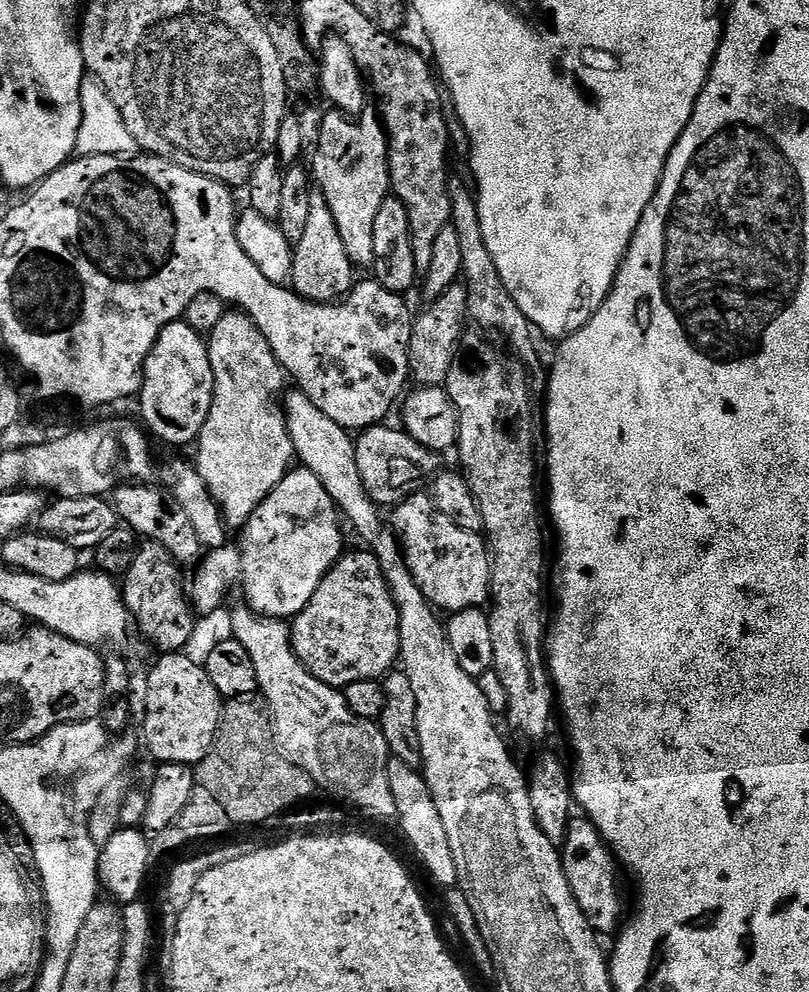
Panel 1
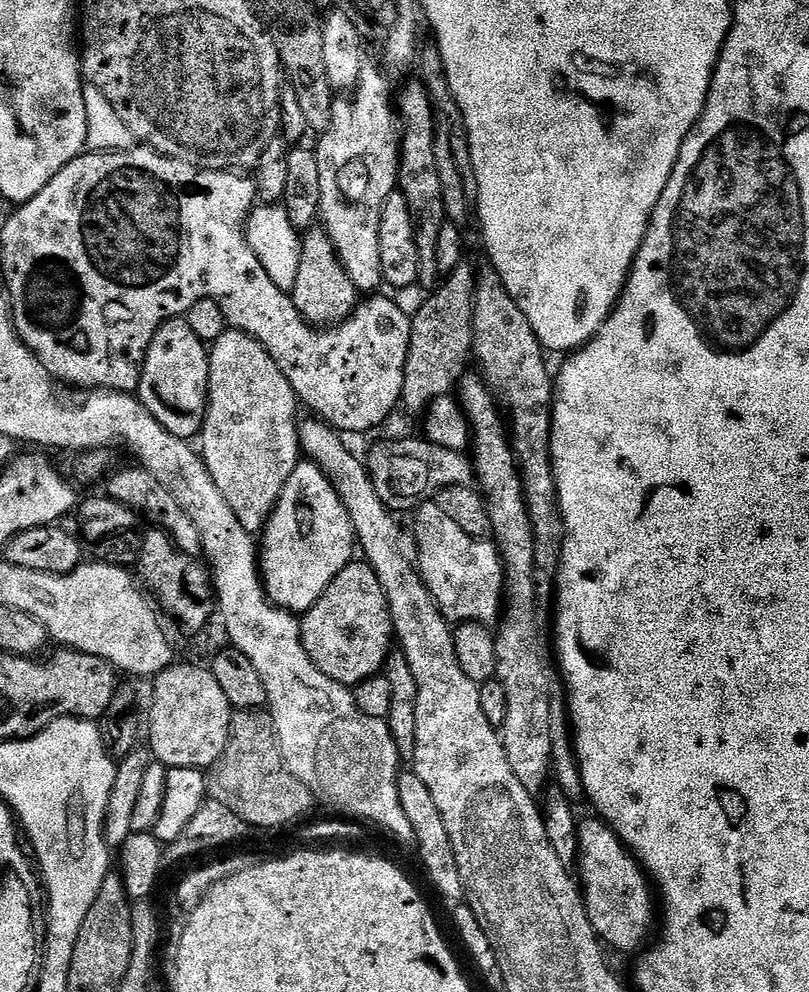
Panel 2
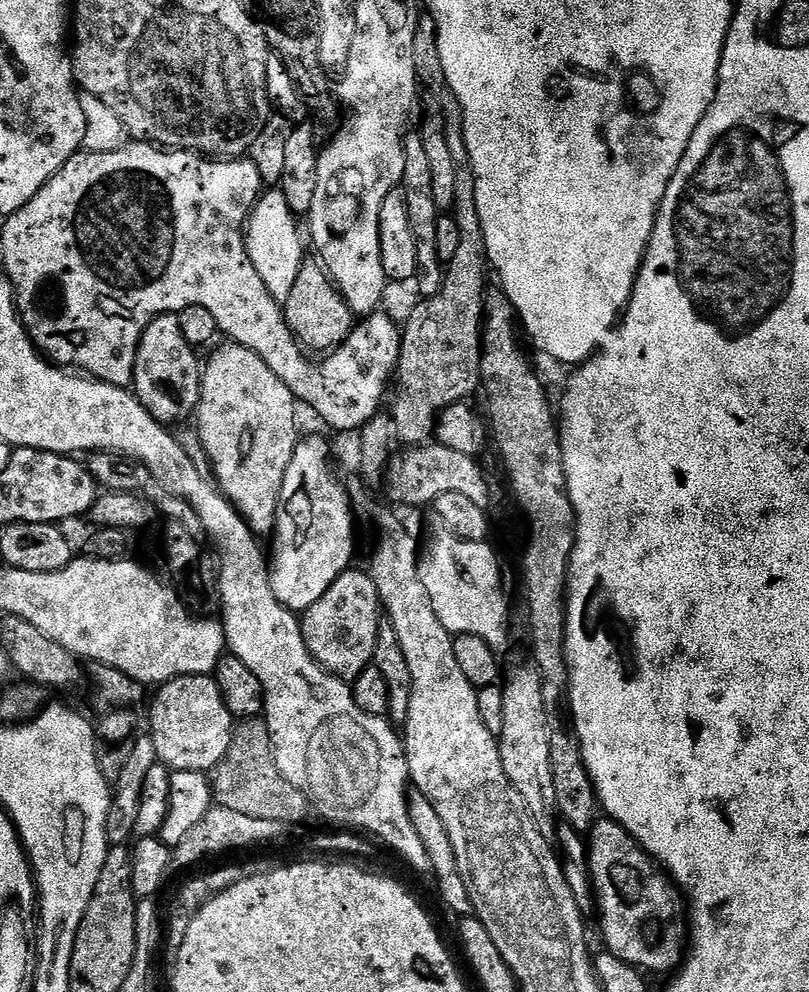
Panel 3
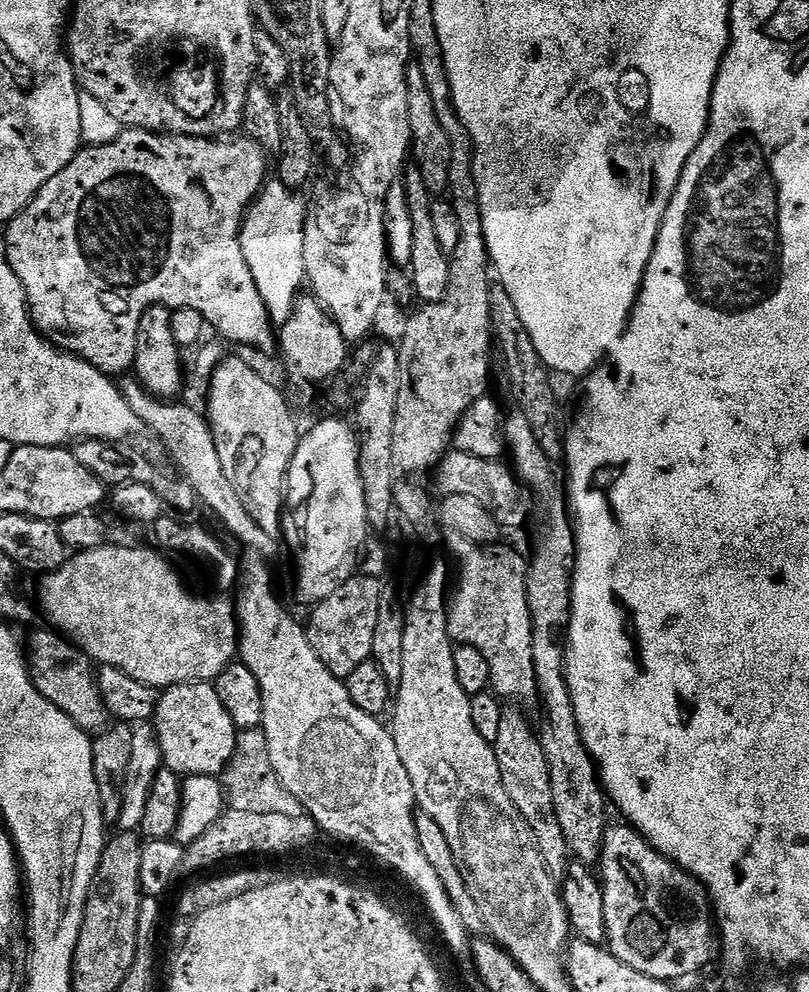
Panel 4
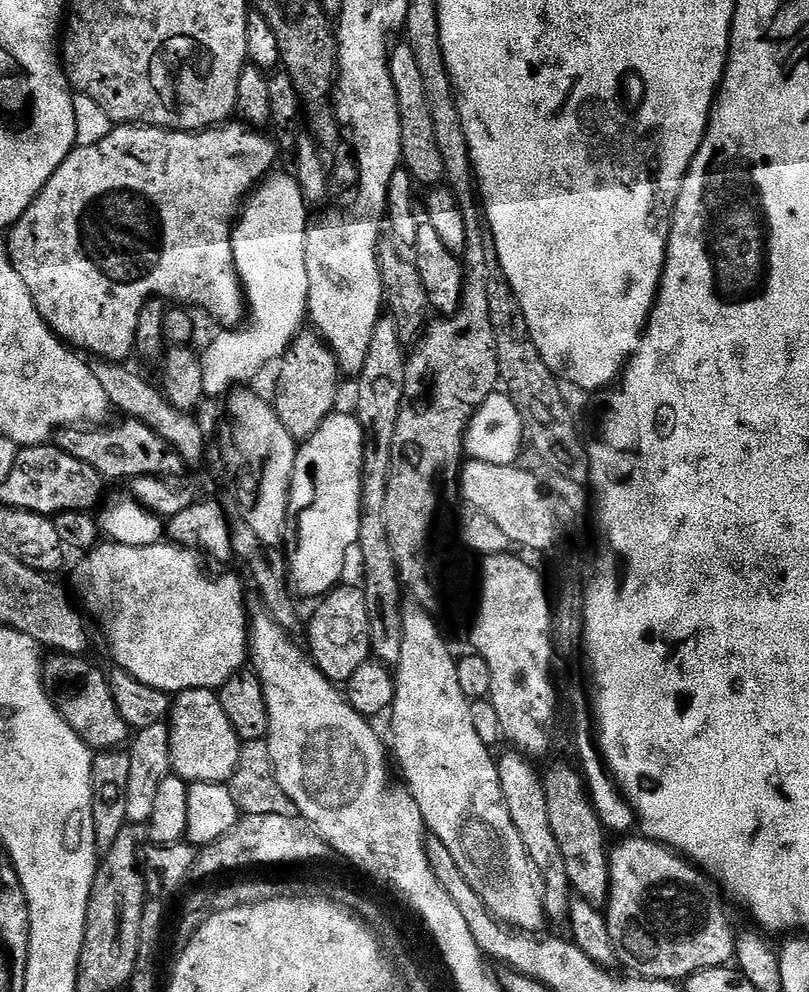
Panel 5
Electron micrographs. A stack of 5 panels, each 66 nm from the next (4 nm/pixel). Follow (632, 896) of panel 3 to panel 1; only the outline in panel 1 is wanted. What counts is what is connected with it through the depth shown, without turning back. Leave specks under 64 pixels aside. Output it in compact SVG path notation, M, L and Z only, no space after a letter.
M573 815L566 830L560 861L566 874L566 882L570 882L570 890L578 906L582 906L582 914L586 914L586 922L590 922L590 926L598 934L612 931L615 933L625 919L624 896L620 893L620 876L616 873L618 861L612 855L612 849L600 837L600 831L593 826L587 816Z

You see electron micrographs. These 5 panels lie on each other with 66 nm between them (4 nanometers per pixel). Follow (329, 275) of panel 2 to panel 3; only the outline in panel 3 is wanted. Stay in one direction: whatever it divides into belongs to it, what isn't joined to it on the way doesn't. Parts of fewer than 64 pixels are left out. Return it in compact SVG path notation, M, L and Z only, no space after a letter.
M316 258L305 259L301 264L298 278L294 278L294 290L290 290L290 298L283 301L282 307L300 347L312 354L328 354L339 349L354 327L354 313Z

